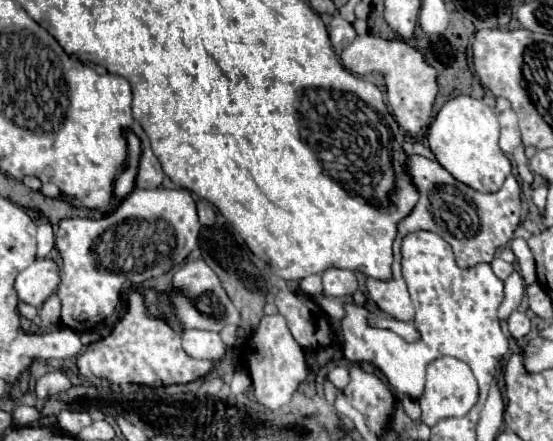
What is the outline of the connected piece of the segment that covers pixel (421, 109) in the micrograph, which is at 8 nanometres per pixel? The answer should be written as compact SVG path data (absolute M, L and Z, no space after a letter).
M372 34L356 36L352 44L348 44L342 52L340 58L344 66L354 72L354 74L368 74L368 72L380 72L384 74L386 88L388 88L388 104L392 108L392 114L400 128L414 138L417 138L422 129L430 125L430 114L432 114L432 104L438 94L438 84L436 84L436 72L432 66L420 58L418 50L412 50L408 42L404 40L382 40Z

